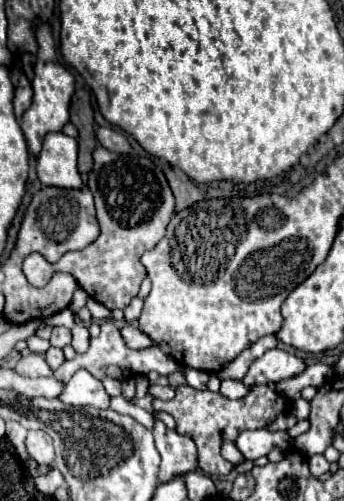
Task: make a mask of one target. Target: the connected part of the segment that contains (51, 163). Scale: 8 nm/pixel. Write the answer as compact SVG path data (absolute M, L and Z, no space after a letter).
M48 133L38 157L38 179L46 187L80 189L82 179L76 169L76 139L64 133Z

